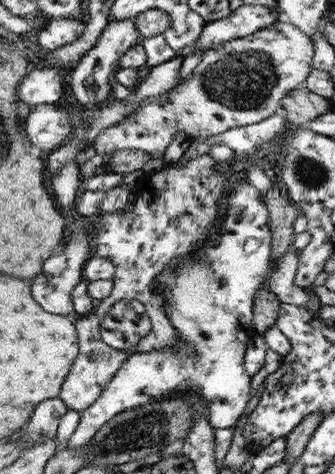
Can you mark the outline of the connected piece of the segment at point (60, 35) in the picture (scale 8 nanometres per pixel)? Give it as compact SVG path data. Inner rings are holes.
M54 17L39 33L39 43L46 52L76 43L84 33L87 25L76 18Z

